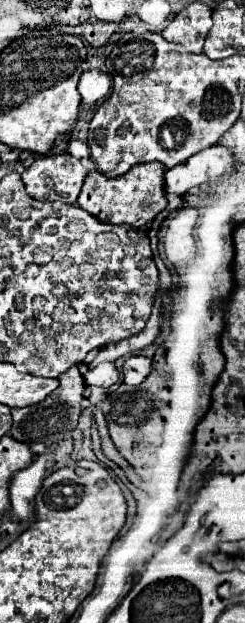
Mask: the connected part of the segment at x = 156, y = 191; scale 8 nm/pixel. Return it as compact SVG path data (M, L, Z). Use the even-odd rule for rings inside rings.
M159 162L133 166L121 178L105 178L101 172L93 170L85 178L77 204L89 214L93 214L95 218L99 218L101 222L129 224L135 228L143 228L167 206L167 198L163 190L163 174L165 174L165 168Z

